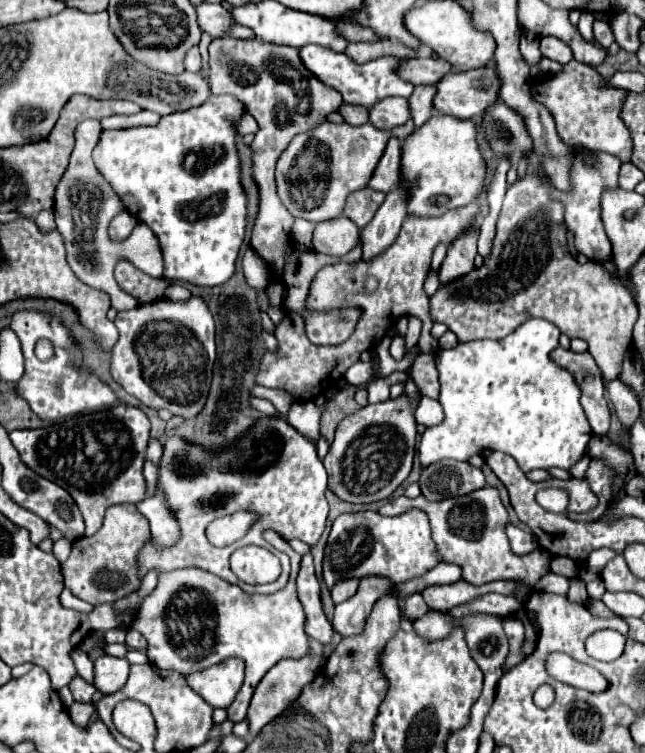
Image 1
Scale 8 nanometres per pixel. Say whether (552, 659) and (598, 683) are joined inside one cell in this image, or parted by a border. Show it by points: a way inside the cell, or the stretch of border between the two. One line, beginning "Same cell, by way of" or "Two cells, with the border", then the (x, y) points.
Same cell, by way of (572, 678)

